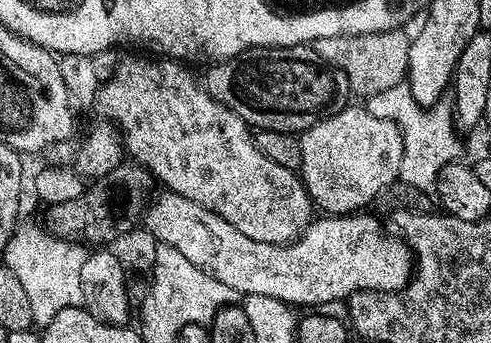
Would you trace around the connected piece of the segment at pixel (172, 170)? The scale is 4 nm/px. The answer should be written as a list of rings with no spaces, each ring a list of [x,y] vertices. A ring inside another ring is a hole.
[[[124,56],[115,74],[99,87],[98,108],[103,108],[104,115],[119,124],[117,133],[126,156],[149,170],[152,178],[163,184],[164,190],[193,199],[193,203],[221,215],[221,219],[225,219],[225,223],[233,223],[241,235],[249,235],[249,239],[257,239],[257,243],[274,245],[294,241],[313,220],[313,202],[300,174],[296,170],[280,167],[273,163],[273,159],[265,159],[255,145],[247,122],[220,101],[213,100],[200,78],[198,81],[187,70],[190,68],[186,64],[174,59],[147,57]]]

